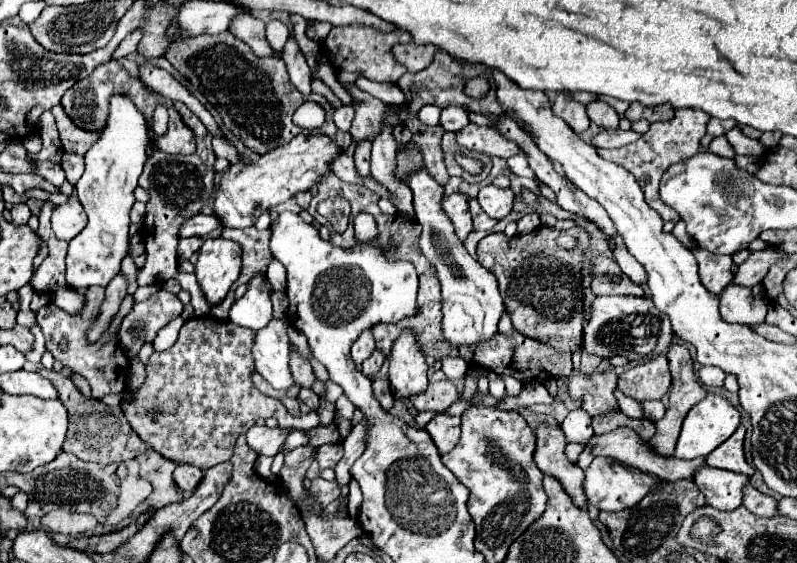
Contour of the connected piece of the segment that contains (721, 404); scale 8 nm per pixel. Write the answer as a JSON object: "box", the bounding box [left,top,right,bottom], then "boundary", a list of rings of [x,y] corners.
{"box":[674,395,740,459],"boundary":[[[708,395],[704,401],[696,403],[684,423],[682,423],[682,433],[678,437],[678,445],[674,451],[674,457],[678,459],[696,459],[696,457],[706,457],[712,453],[720,443],[724,443],[740,425],[740,413],[728,403],[728,399],[720,395]]]}

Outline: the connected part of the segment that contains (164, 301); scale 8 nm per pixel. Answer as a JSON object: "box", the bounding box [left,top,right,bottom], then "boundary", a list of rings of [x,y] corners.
{"box":[120,289,182,359],"boundary":[[[160,289],[146,301],[136,303],[124,317],[120,327],[120,345],[132,359],[138,355],[140,347],[152,343],[156,333],[182,313],[182,303],[176,295]]]}

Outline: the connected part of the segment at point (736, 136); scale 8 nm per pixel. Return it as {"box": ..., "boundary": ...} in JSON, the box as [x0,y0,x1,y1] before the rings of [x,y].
{"box":[726,127,764,155],"boundary":[[[734,127],[726,133],[728,143],[734,147],[736,155],[760,155],[764,151],[764,145],[760,141],[754,141],[750,137],[746,137],[740,127]]]}

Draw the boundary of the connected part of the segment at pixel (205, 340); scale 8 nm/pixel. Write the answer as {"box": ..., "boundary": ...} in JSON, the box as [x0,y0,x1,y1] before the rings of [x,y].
{"box":[120,317,320,471],"boundary":[[[198,317],[198,319],[190,319],[190,321],[186,321],[186,323],[182,325],[180,335],[178,335],[178,341],[176,341],[168,351],[164,351],[164,353],[152,353],[152,357],[150,357],[150,361],[148,361],[148,367],[146,367],[146,383],[142,385],[140,391],[136,391],[136,399],[134,399],[132,403],[120,403],[120,407],[122,407],[122,411],[124,411],[124,415],[126,415],[128,423],[130,423],[130,427],[138,433],[138,437],[146,443],[146,447],[158,451],[160,455],[164,455],[166,459],[170,459],[170,461],[174,461],[174,463],[178,463],[178,465],[186,463],[186,465],[194,465],[194,467],[206,471],[206,469],[210,469],[210,467],[214,467],[214,465],[218,465],[218,463],[228,461],[228,459],[232,457],[232,449],[234,449],[234,443],[236,443],[238,435],[246,433],[258,419],[276,417],[278,423],[280,423],[280,427],[292,427],[292,429],[304,429],[304,431],[318,427],[318,423],[320,423],[318,413],[308,413],[308,415],[298,415],[298,417],[294,417],[292,413],[286,411],[286,407],[284,407],[282,403],[276,403],[276,399],[270,399],[270,397],[262,395],[262,393],[252,385],[252,373],[256,371],[254,359],[252,359],[254,337],[256,337],[256,333],[254,333],[252,329],[240,327],[240,325],[236,325],[236,323],[220,323],[220,321],[212,319],[212,317]]]}

